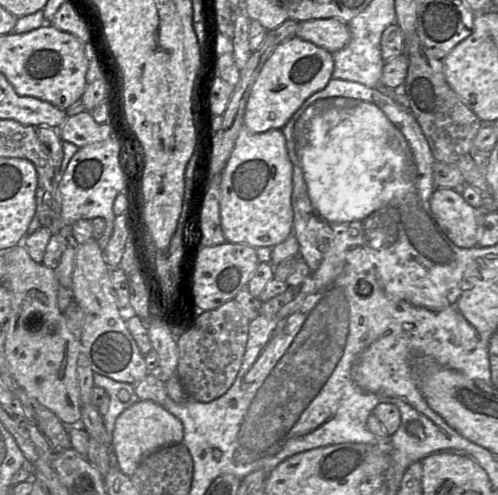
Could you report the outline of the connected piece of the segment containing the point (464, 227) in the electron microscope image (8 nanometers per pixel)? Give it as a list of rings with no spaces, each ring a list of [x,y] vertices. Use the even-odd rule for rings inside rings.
[[[436,188],[430,198],[430,209],[437,224],[456,246],[478,245],[482,209],[469,205],[454,188]]]

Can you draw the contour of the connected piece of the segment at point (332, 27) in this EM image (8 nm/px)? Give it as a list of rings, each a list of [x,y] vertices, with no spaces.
[[[337,18],[299,22],[295,36],[334,53],[350,40],[348,23]]]

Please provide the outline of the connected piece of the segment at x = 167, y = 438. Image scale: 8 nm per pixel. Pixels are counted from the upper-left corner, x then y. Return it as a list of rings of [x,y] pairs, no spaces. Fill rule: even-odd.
[[[138,400],[116,419],[112,434],[112,453],[116,455],[119,469],[132,477],[144,457],[160,448],[179,444],[183,440],[183,425],[162,405],[148,400]]]

